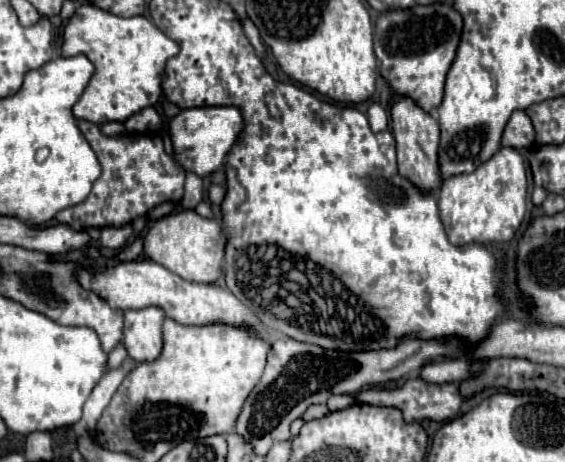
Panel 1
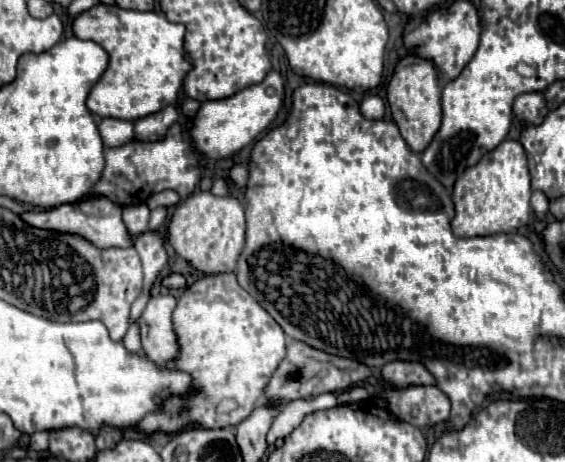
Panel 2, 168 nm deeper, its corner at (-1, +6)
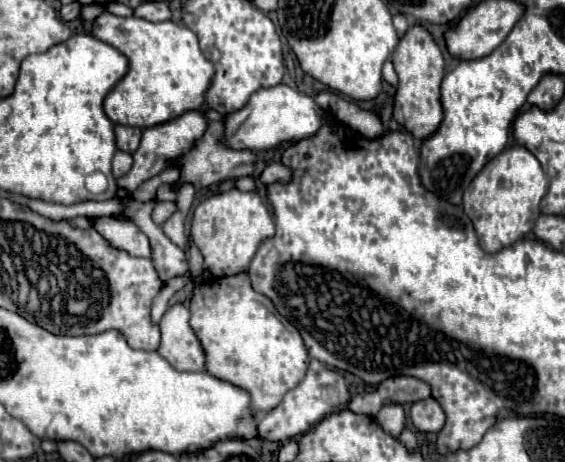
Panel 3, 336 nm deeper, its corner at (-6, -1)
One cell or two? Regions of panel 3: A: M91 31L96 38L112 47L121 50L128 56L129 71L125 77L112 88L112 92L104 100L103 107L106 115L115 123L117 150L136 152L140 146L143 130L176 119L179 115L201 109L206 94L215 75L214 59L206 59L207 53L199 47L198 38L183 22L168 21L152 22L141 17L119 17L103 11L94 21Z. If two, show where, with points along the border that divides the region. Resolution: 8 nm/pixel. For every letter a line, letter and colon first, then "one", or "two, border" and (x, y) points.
A: two, border (115, 124), (138, 126), (143, 129)

